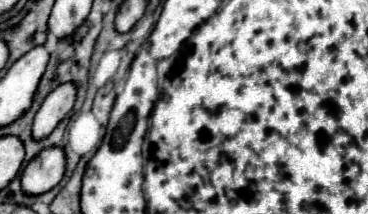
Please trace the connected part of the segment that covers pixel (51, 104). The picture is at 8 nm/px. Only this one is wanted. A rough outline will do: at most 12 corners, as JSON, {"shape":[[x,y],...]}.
{"shape":[[74,85],[54,89],[38,109],[32,139],[46,139],[70,113]]}

